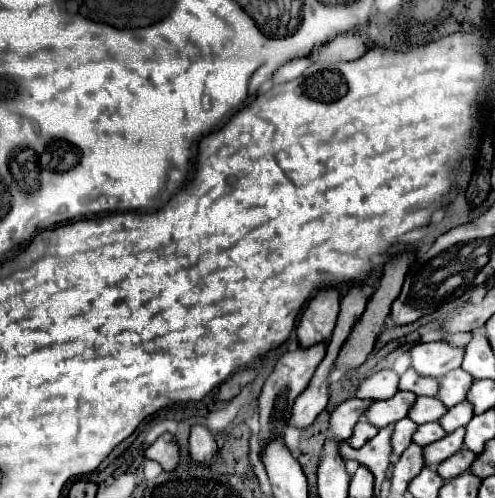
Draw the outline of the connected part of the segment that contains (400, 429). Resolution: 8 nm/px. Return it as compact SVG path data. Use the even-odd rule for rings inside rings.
M404 418L404 420L396 422L394 438L392 438L392 448L394 448L394 454L396 454L396 456L400 456L400 454L410 446L416 428L418 428L418 424L412 422L410 418Z

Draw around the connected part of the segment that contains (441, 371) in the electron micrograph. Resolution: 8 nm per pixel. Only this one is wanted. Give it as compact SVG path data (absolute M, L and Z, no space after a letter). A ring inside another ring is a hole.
M444 340L418 344L412 348L412 368L422 376L442 378L450 370L460 368L464 346L454 346Z

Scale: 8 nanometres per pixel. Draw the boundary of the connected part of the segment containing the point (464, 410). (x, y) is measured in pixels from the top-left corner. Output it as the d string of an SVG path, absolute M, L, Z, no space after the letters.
M462 402L462 404L450 408L450 410L444 414L444 418L440 418L440 424L442 424L444 430L454 432L456 428L466 426L466 424L472 420L472 416L474 416L472 404L470 404L470 402Z

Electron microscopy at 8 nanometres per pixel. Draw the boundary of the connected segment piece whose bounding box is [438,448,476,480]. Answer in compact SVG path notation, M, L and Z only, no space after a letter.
M464 448L464 450L460 450L458 454L450 456L448 460L440 462L438 474L440 474L444 480L452 480L452 478L460 476L462 472L470 470L470 466L472 466L474 460L476 460L476 454L474 454L472 450L466 450L466 448Z

